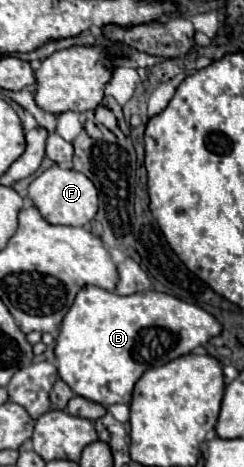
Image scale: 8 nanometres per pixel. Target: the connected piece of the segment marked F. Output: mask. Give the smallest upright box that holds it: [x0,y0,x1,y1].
[28,165,98,225]

